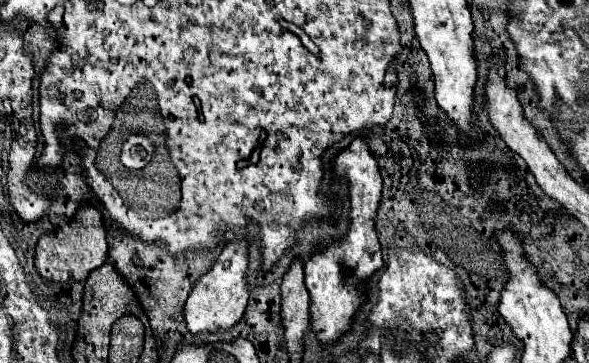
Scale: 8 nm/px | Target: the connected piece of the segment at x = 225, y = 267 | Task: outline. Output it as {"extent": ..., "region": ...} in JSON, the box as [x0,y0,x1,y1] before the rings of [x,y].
{"extent":[185,239,249,333],"region":[[[241,239],[227,243],[221,255],[215,259],[215,263],[209,267],[209,271],[195,281],[193,291],[189,293],[189,299],[185,303],[185,321],[191,333],[229,329],[243,317],[249,299],[249,283],[245,279],[247,267],[249,267],[249,241]]]}

